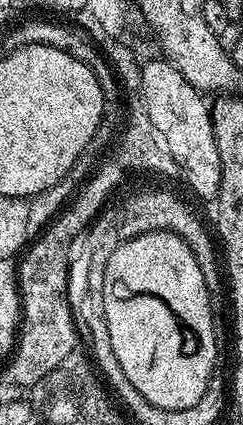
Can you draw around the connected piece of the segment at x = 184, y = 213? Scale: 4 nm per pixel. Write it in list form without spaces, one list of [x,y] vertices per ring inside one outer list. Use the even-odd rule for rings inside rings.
[[[155,193],[155,195],[140,195],[135,196],[134,199],[131,200],[126,199],[121,206],[118,206],[113,210],[108,207],[104,208],[103,211],[100,212],[103,220],[100,220],[100,218],[97,217],[91,227],[94,228],[95,232],[131,232],[135,236],[140,236],[146,232],[172,232],[173,234],[177,234],[186,242],[186,244],[189,246],[189,250],[193,250],[193,254],[201,266],[201,274],[205,278],[207,285],[215,286],[215,283],[217,283],[219,280],[219,276],[221,280],[221,264],[217,259],[216,241],[213,239],[209,228],[209,233],[207,233],[207,228],[205,225],[203,225],[204,221],[200,217],[191,216],[190,212],[188,212],[188,209],[189,205],[186,206],[186,208],[183,208],[183,205],[179,204],[178,198],[173,200],[171,199],[171,196],[160,195],[158,193]]]

